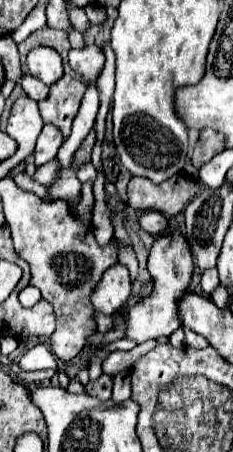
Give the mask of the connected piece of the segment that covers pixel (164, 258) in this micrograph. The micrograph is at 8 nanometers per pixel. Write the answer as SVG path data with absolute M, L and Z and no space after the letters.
M174 231L172 235L158 237L150 249L148 271L152 275L152 293L148 297L144 297L140 303L136 303L128 313L126 337L134 339L138 343L144 343L148 339L156 339L162 335L168 337L168 335L172 335L172 331L182 327L180 315L178 315L178 301L184 293L190 291L188 285L190 285L190 279L194 273L194 261L192 261L188 241L178 231Z

